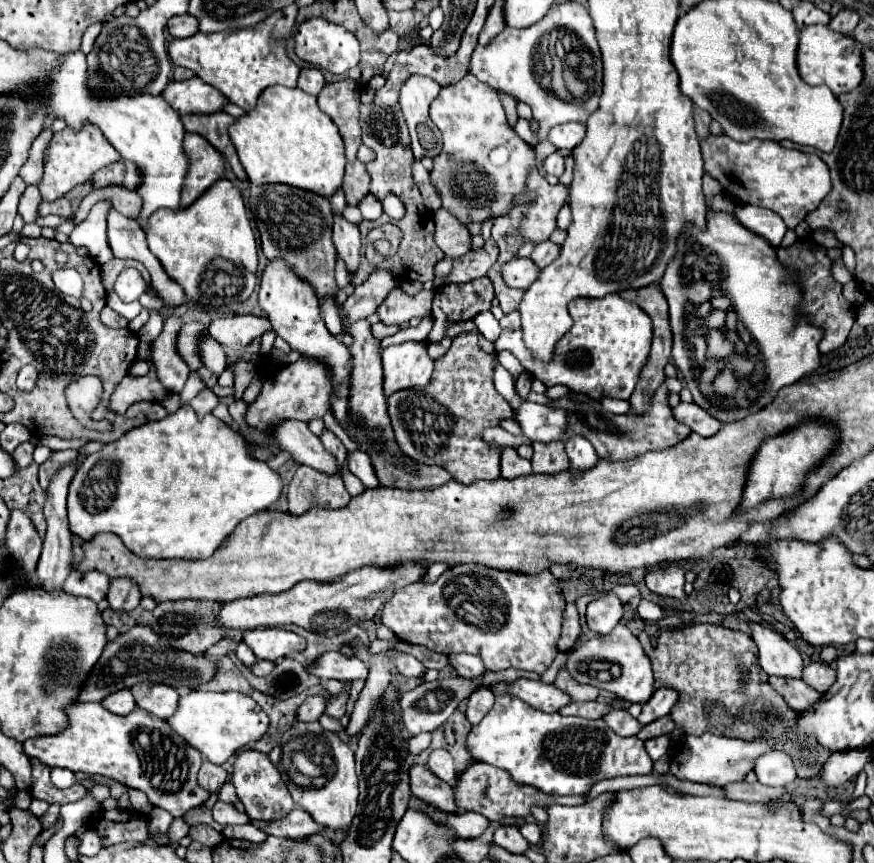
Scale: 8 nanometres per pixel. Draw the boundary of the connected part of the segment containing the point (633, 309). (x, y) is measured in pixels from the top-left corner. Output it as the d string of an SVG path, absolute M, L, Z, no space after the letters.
M609 293L603 299L575 299L569 303L569 315L573 317L573 327L557 343L555 357L549 365L531 359L523 345L521 331L503 331L495 341L495 349L511 351L521 365L547 387L565 385L597 401L603 397L629 399L637 383L637 373L645 365L651 347L653 325L649 323L649 315L635 303L621 299L617 293Z

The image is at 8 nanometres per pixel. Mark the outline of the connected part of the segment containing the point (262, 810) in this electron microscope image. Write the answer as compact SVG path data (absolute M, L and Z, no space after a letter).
M243 749L235 755L233 763L233 785L237 789L237 797L245 805L245 813L251 819L261 819L261 821L271 821L287 815L293 809L293 799L281 781L281 775L277 767L271 763L269 755L255 751L255 749Z

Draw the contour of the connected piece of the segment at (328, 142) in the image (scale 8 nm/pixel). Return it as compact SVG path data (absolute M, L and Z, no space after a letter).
M267 87L253 111L237 117L229 137L251 185L287 183L331 197L343 179L345 155L337 125L317 107L317 99L299 87Z

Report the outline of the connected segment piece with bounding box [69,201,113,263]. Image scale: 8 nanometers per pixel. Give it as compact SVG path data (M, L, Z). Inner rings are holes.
M99 201L91 213L73 229L73 233L69 235L69 241L79 247L87 247L89 255L97 261L97 263L107 263L113 253L107 245L107 235L105 235L105 217L109 211L111 203L109 201Z

